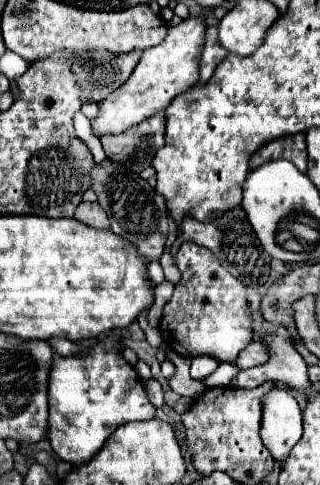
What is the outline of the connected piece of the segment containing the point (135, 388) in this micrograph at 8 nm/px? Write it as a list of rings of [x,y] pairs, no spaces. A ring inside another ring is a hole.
[[[107,337],[99,345],[95,345],[89,357],[55,357],[53,371],[49,379],[49,431],[47,437],[51,441],[53,451],[61,459],[69,459],[71,465],[81,467],[95,457],[95,453],[103,447],[107,437],[123,423],[129,421],[145,421],[155,417],[155,407],[149,403],[145,387],[137,375],[137,371],[121,357],[121,349],[113,347],[115,337]]]

